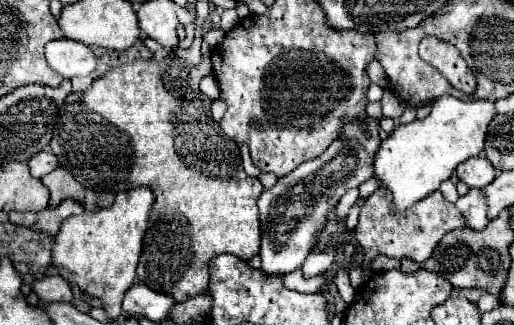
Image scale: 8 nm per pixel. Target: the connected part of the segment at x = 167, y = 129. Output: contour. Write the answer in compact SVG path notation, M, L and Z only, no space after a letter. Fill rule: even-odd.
M174 52L162 62L156 58L140 58L114 66L102 78L96 78L88 90L66 98L50 142L60 166L68 168L76 180L88 188L120 192L136 186L150 186L154 190L156 206L152 206L150 212L138 278L152 290L170 294L178 302L208 290L210 258L234 254L242 260L250 260L258 256L260 246L256 200L264 186L258 178L244 172L236 142L226 138L220 124L212 118L212 100L200 92L200 80L210 72L210 58L202 58L200 64L194 66Z

